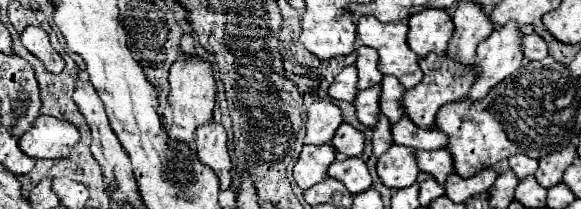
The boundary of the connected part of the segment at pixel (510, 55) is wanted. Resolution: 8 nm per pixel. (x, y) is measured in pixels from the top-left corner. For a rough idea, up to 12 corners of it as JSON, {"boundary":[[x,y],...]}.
{"boundary":[[518,24],[478,44],[470,100],[516,72],[524,60]]}

